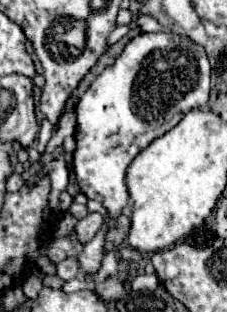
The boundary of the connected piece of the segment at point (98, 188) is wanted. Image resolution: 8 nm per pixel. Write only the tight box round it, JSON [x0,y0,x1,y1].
[73,31,211,273]

